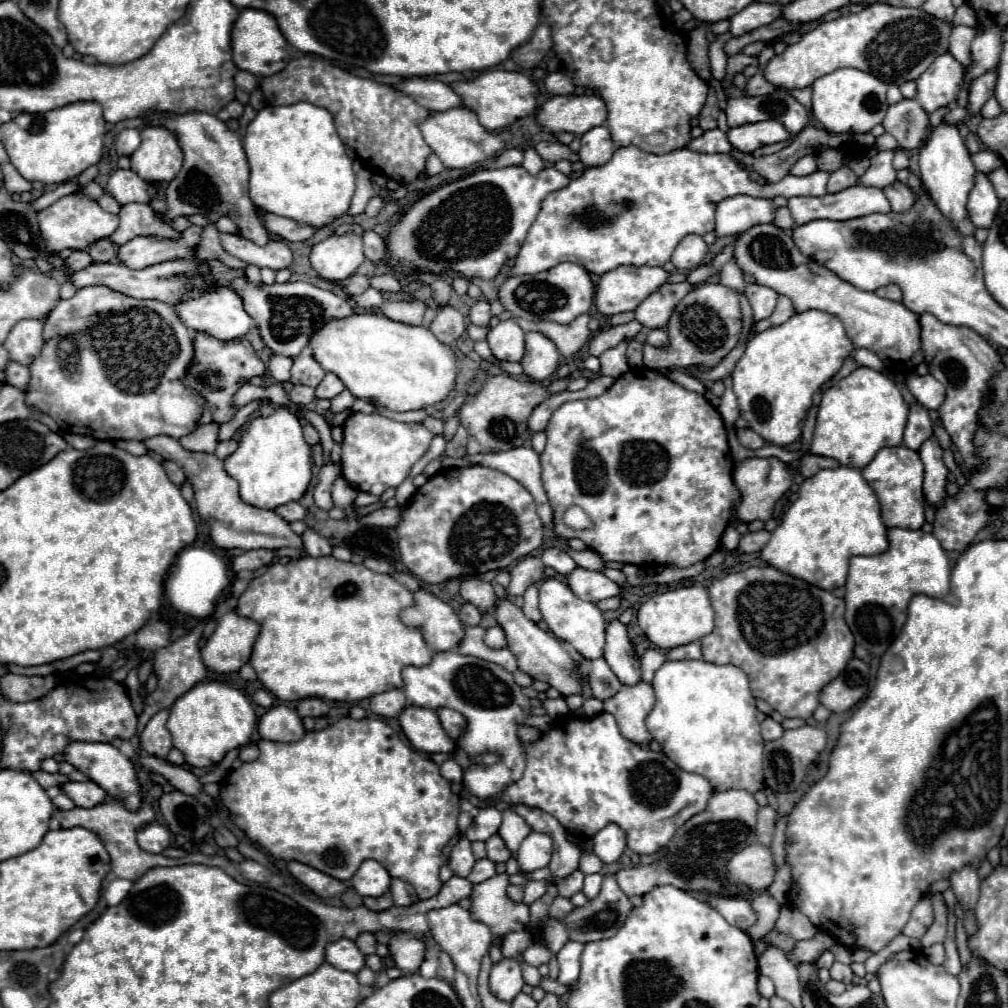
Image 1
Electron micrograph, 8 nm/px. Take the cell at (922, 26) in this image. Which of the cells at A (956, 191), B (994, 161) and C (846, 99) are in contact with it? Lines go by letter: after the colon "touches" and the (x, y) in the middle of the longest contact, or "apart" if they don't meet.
A: apart
B: apart
C: touches (852, 67)

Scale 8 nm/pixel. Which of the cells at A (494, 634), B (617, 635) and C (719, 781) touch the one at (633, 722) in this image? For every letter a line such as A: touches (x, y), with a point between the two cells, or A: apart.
A: apart
B: touches (631, 685)
C: touches (650, 711)

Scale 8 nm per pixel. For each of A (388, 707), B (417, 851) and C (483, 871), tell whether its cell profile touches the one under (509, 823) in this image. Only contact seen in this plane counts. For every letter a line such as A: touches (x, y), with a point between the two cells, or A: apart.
A: apart
B: apart
C: apart

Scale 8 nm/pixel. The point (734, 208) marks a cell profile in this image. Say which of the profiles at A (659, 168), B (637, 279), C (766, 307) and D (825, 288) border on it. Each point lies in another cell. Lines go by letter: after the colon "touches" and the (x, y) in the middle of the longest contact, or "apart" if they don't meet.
A: touches (733, 196)
B: apart
C: apart
D: touches (753, 226)

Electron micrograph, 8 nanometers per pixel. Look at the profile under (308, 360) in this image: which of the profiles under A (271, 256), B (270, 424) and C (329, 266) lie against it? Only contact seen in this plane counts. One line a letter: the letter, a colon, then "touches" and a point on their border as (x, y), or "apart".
A: apart
B: apart
C: apart

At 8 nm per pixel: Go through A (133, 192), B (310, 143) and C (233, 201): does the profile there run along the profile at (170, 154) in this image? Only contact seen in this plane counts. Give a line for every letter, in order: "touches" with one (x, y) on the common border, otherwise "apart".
A: touches (140, 177)
B: apart
C: touches (177, 143)

